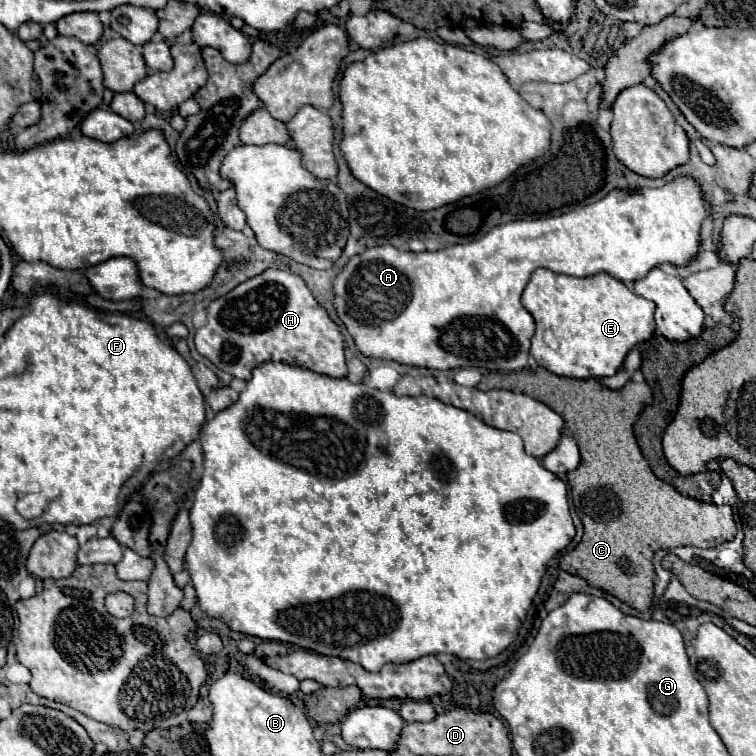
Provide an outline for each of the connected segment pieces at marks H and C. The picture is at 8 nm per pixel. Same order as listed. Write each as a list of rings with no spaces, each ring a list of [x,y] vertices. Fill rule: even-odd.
[[[279,269],[263,271],[263,275],[215,299],[207,307],[207,323],[195,333],[195,347],[215,367],[245,381],[265,361],[283,361],[329,377],[347,375],[339,327],[315,301],[299,275]]]
[[[539,367],[537,371],[511,371],[511,373],[487,373],[481,383],[477,385],[481,391],[491,389],[509,389],[509,391],[523,391],[525,395],[531,395],[533,399],[539,399],[541,403],[547,403],[553,411],[559,411],[565,421],[565,429],[573,435],[573,439],[579,443],[581,451],[581,465],[567,475],[569,485],[573,489],[573,503],[577,507],[577,513],[583,521],[585,535],[581,543],[565,553],[559,561],[559,567],[567,573],[579,575],[589,581],[589,585],[603,587],[611,595],[619,597],[621,601],[633,605],[639,611],[647,611],[653,599],[653,555],[655,547],[679,547],[693,545],[693,547],[717,547],[721,543],[727,543],[735,537],[737,527],[733,521],[733,513],[729,505],[715,505],[715,503],[703,503],[691,497],[681,495],[675,487],[669,483],[657,479],[647,463],[647,459],[641,455],[641,449],[637,445],[637,439],[633,435],[633,425],[643,411],[645,405],[653,403],[653,393],[649,385],[629,381],[623,389],[607,389],[597,379],[569,379],[551,375],[547,369]]]

